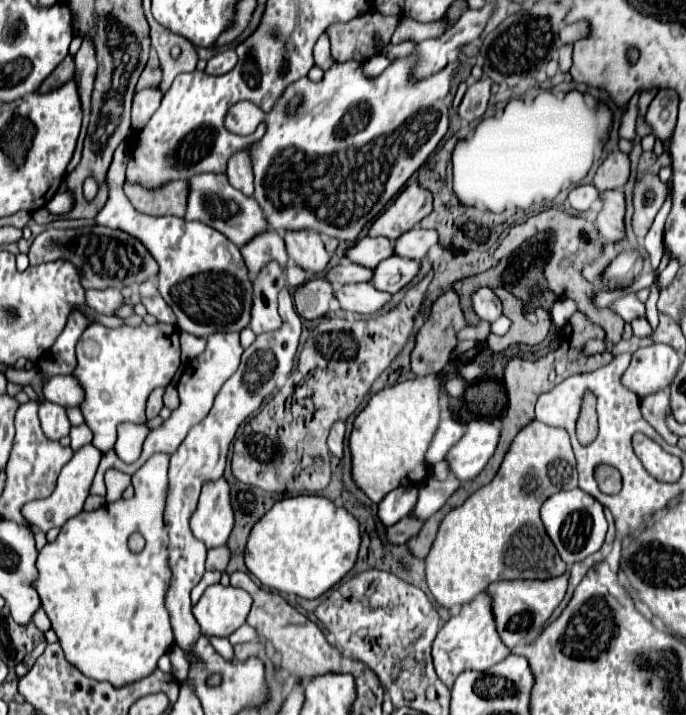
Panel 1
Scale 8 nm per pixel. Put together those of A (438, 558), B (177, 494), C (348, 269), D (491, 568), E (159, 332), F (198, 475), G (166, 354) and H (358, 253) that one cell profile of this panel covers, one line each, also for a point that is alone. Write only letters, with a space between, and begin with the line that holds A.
A D
B F
C
E G
H

